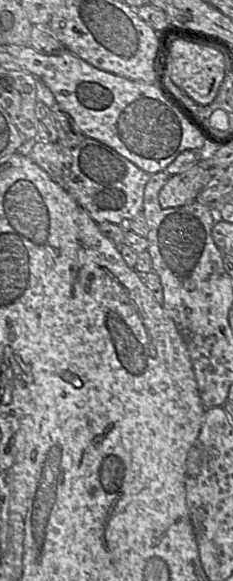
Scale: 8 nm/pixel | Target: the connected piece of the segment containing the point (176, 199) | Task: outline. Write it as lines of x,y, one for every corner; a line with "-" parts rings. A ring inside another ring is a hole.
200,160
187,171
171,175
159,192
160,206
162,208
181,207
195,201
203,188
205,171

